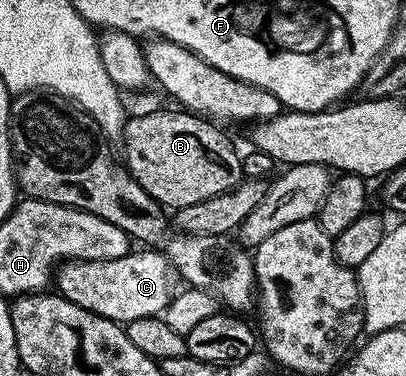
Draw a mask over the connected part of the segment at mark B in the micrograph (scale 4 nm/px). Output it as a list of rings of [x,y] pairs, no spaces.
[[[179,108],[174,109],[175,110],[151,110],[148,114],[137,115],[136,118],[128,117],[123,127],[121,143],[123,142],[123,154],[127,157],[127,159],[125,159],[126,168],[137,180],[137,184],[141,184],[141,188],[145,188],[145,192],[149,192],[149,196],[154,202],[158,202],[160,207],[168,208],[167,206],[171,206],[170,208],[180,210],[189,204],[198,204],[200,200],[209,200],[209,196],[221,196],[221,192],[229,192],[238,182],[244,181],[243,159],[240,151],[235,151],[234,144],[219,131],[222,129],[220,129],[214,121],[208,120],[197,114],[184,112]]]

